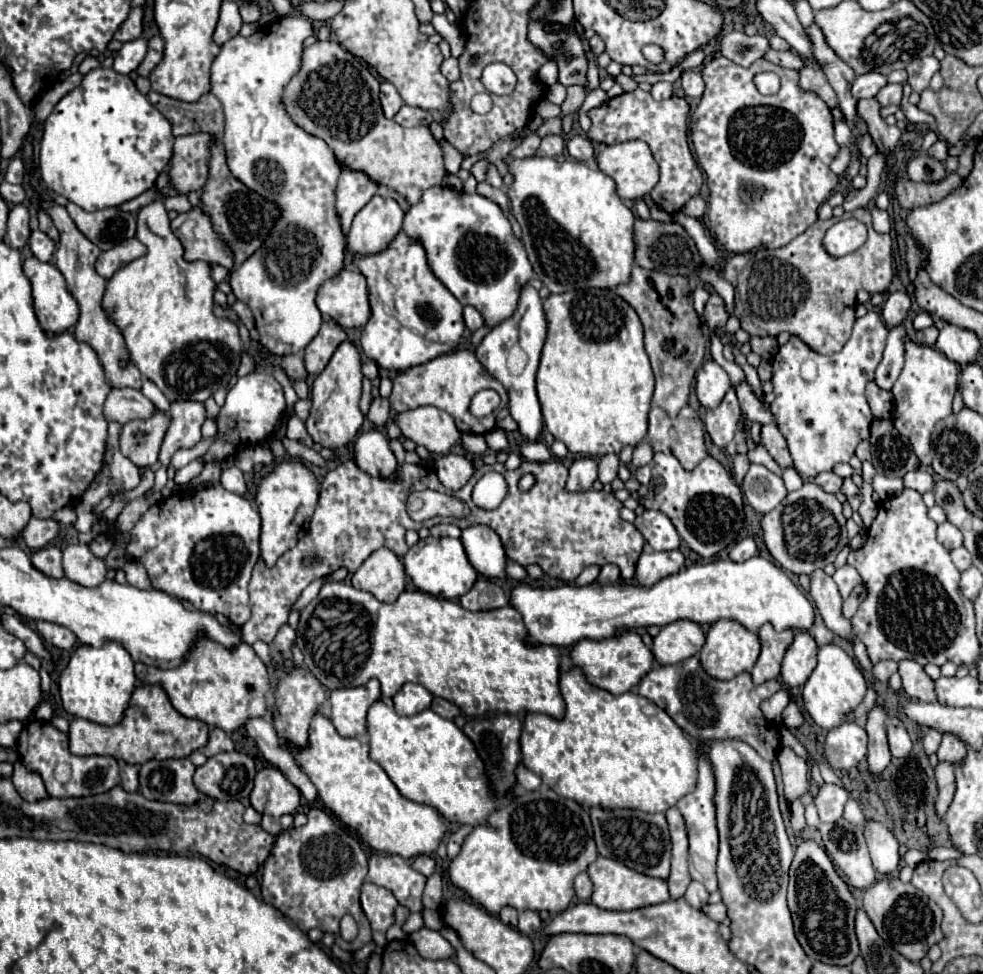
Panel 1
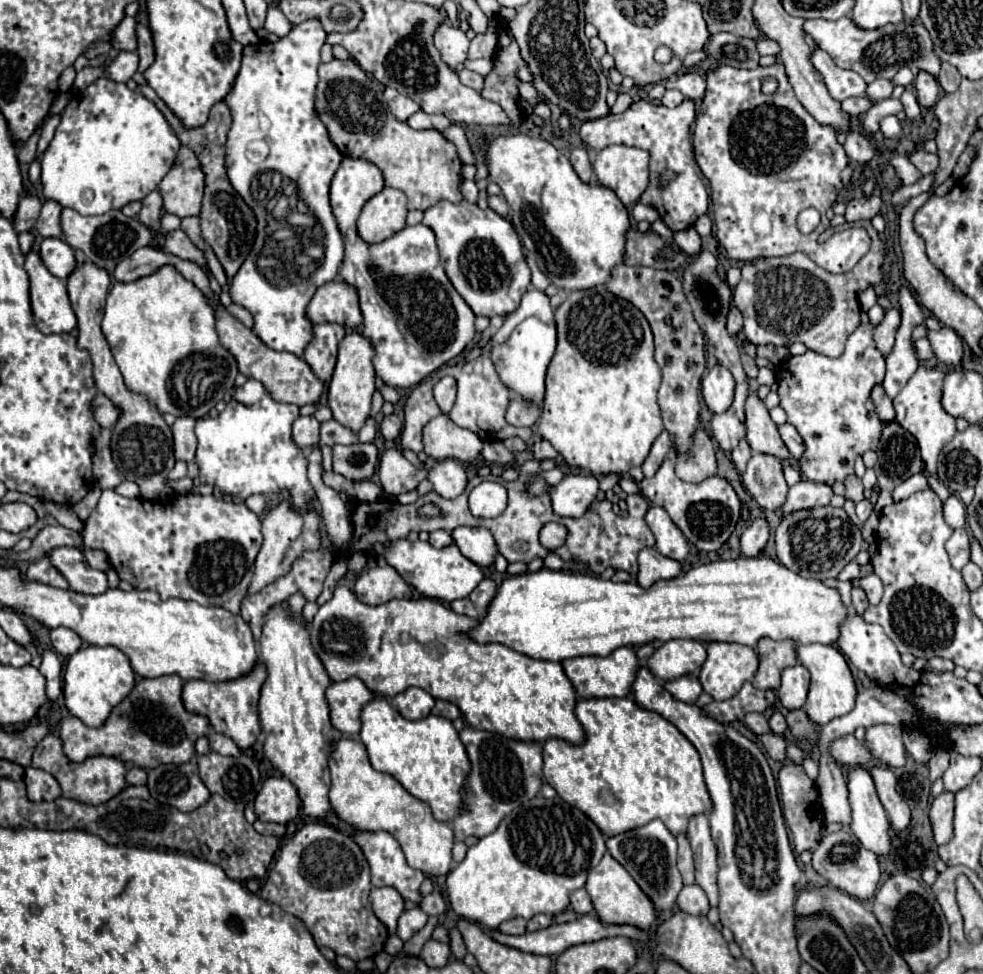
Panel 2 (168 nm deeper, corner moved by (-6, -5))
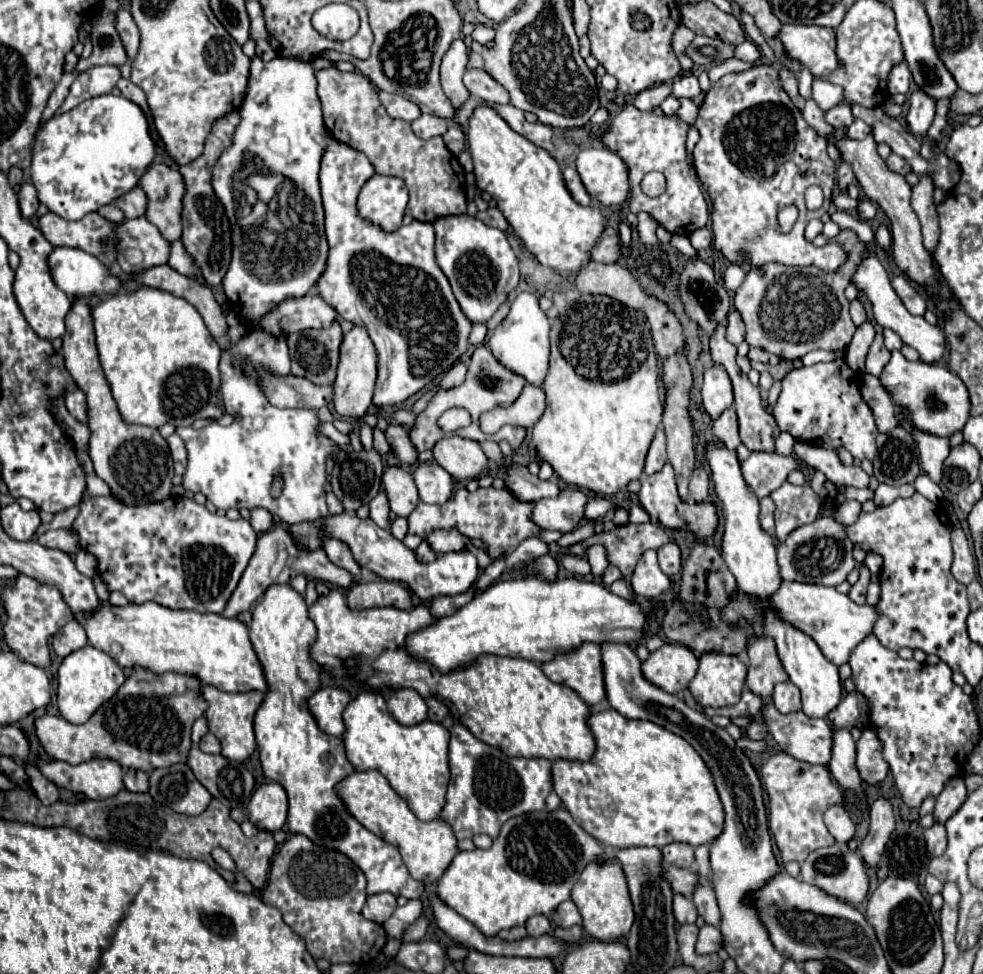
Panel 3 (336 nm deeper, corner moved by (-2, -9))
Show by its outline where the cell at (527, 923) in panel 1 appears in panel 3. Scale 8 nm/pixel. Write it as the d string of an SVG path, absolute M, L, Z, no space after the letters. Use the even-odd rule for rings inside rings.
M533 915L529 921L527 921L527 933L529 937L539 937L543 933L549 933L551 931L551 923L545 915Z

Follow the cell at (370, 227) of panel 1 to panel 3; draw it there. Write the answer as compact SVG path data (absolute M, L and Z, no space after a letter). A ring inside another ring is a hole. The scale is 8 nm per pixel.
M373 175L359 193L357 211L361 219L371 221L383 231L391 233L401 227L403 211L407 207L407 187L401 179Z

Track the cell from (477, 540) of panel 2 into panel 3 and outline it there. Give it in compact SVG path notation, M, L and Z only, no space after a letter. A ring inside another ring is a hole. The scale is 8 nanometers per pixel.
M439 529L429 535L431 543L435 543L435 551L449 553L449 551L463 551L467 547L467 537L459 529Z

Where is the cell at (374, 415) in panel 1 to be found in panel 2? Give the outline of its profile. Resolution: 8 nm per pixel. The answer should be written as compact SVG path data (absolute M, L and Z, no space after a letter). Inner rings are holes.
M393 413L393 415L387 415L381 423L381 433L387 441L395 441L401 433L401 427L403 427L403 421Z

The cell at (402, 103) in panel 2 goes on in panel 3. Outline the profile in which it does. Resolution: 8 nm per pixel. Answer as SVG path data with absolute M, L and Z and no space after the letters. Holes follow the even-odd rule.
M379 91L379 99L381 99L381 105L385 107L385 111L389 113L389 117L393 117L393 119L403 119L403 121L411 123L421 115L419 107L401 95L391 95L385 91Z

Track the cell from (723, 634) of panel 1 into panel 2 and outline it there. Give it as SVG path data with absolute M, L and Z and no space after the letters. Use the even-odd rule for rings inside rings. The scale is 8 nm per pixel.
M709 643L699 681L703 691L715 701L725 701L731 699L745 681L753 681L757 665L759 659L753 647L739 643Z

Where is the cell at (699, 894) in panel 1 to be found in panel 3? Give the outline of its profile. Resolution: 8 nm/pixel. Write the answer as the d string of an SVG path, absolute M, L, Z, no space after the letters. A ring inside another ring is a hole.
M685 895L673 897L673 913L679 923L695 923L695 919L697 919L695 903L691 897L685 897Z

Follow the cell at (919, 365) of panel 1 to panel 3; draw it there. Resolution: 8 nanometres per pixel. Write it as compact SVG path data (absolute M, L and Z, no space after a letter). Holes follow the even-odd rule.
M899 411L897 415L897 421L899 421L899 425L903 427L903 429L907 429L909 433L911 433L911 437L915 439L915 443L917 443L917 447L919 447L919 453L921 453L921 467L923 467L923 471L935 481L935 483L939 483L941 481L941 475L943 475L943 461L945 461L945 457L947 457L947 453L949 453L949 439L947 437L939 437L939 435L933 435L933 433L925 433L925 431L921 431L921 429L917 429L911 421L909 421L909 417L907 417L907 413L903 413L903 411Z

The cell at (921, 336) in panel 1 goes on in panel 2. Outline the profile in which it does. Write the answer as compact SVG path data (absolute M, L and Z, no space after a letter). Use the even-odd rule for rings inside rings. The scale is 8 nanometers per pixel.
M925 337L915 341L913 347L915 347L915 355L917 355L919 361L933 361L933 351L931 351L931 345L929 345L929 341Z

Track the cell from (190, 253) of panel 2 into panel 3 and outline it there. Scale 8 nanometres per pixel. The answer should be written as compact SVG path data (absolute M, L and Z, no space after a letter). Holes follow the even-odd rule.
M145 217L127 219L119 225L119 265L125 273L163 265L169 261L171 243L163 239L159 229Z

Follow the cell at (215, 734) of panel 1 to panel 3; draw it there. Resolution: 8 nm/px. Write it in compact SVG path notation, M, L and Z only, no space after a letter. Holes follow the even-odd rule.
M207 733L203 739L201 739L201 743L199 743L199 749L201 751L205 751L205 753L221 753L221 743L217 741L217 737L215 735L211 735L211 733Z

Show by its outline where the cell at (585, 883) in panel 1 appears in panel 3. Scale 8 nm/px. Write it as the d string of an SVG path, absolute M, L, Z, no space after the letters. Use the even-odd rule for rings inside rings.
M569 899L569 901L563 901L557 911L553 913L553 921L561 927L571 927L571 925L581 925L583 919L581 919L581 913L577 909L577 905Z

